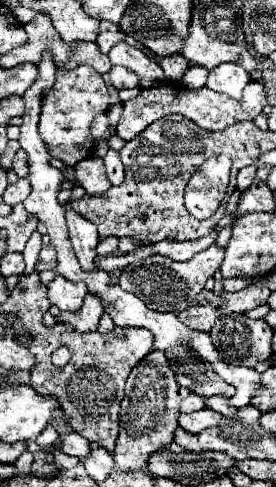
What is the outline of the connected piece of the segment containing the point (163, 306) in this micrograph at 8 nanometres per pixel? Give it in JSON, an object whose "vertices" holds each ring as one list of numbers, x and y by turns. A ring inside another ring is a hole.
{"vertices":[[216,245,208,247,206,251,194,255,190,261,172,261,162,255,150,255,140,263,130,263,120,273,120,287,124,291,130,291,138,299,144,301,146,307,152,307,152,311,184,311,188,303,204,289,204,283,214,275,216,269,220,269,224,259,224,249,218,249]]}

